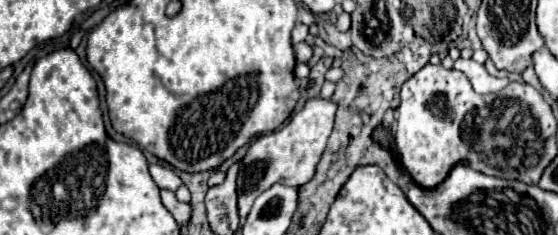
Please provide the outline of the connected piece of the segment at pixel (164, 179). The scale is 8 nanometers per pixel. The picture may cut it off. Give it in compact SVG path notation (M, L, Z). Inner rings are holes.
M150 165L150 173L152 173L152 179L156 181L156 185L160 189L170 189L170 191L176 191L182 181L180 177L174 173L173 169L166 169L162 165Z

